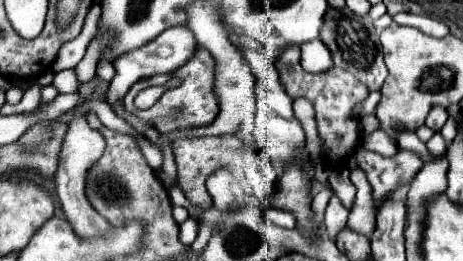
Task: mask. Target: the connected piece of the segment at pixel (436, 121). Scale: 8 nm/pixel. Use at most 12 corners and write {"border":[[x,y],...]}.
{"border":[[441,106],[429,112],[425,126],[439,132],[447,120],[447,110]]}

